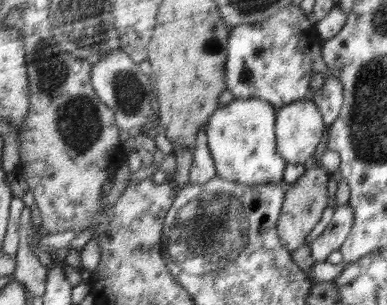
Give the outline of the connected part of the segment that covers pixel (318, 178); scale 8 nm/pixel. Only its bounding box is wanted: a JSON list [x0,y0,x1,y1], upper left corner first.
[277,166,329,253]

